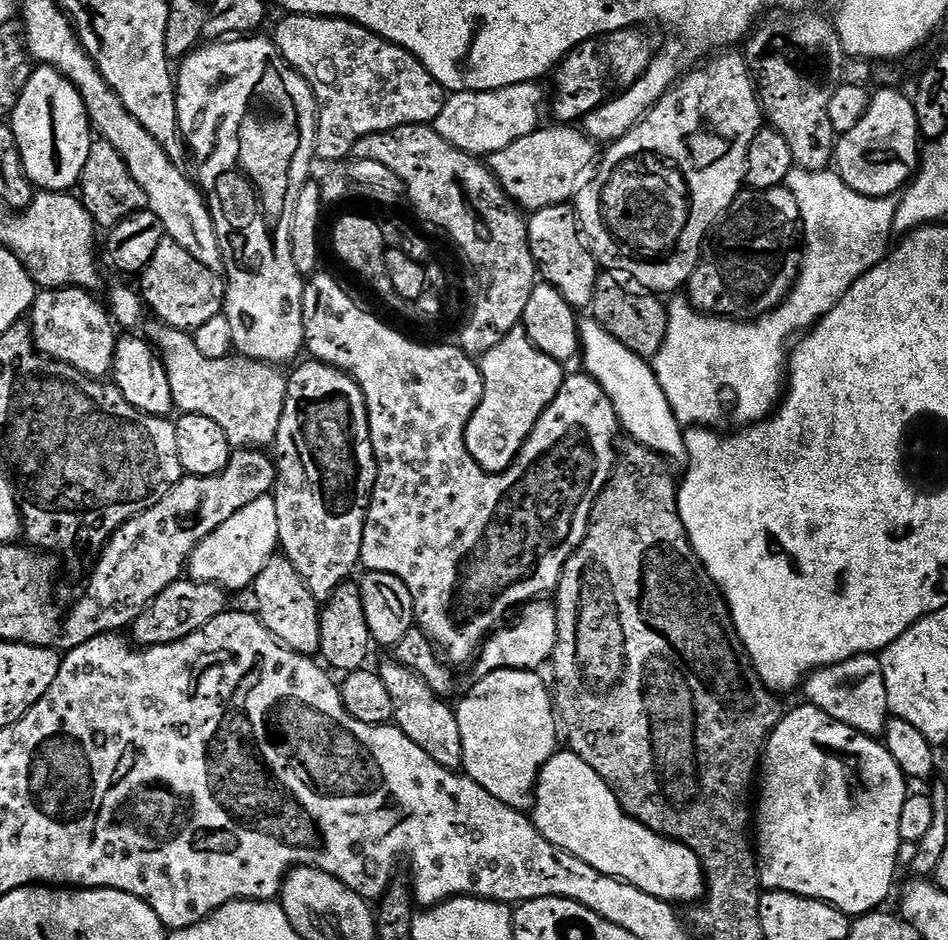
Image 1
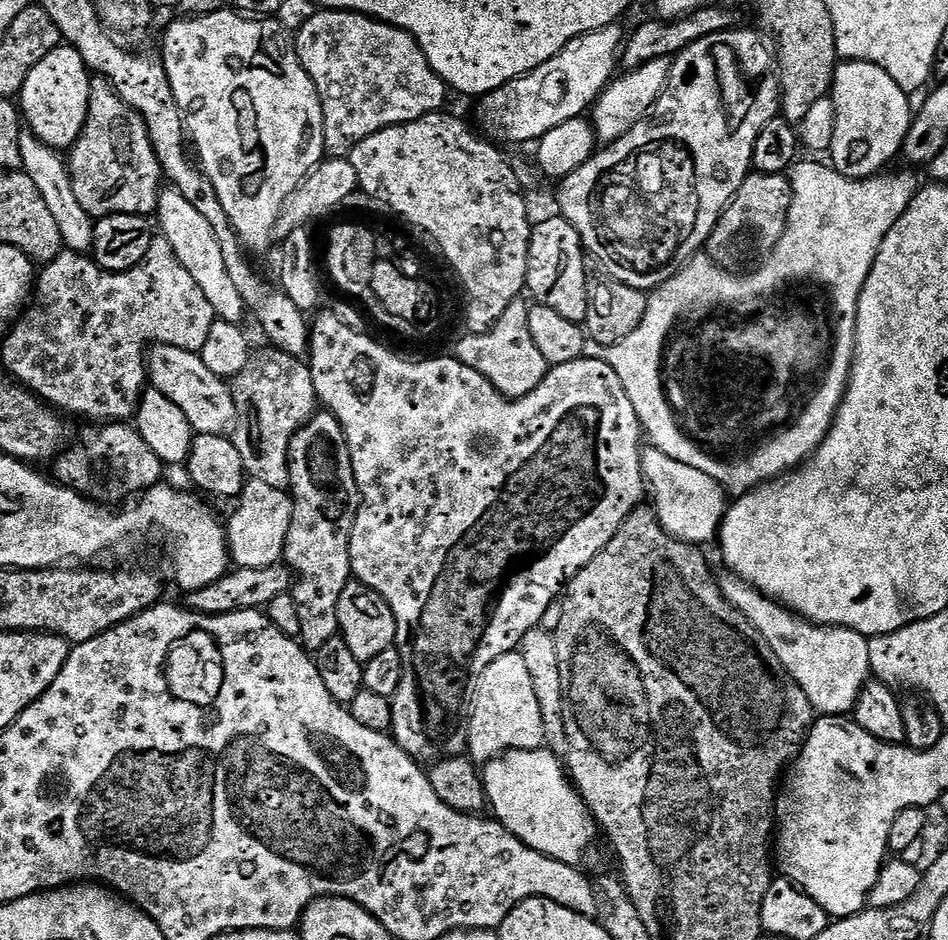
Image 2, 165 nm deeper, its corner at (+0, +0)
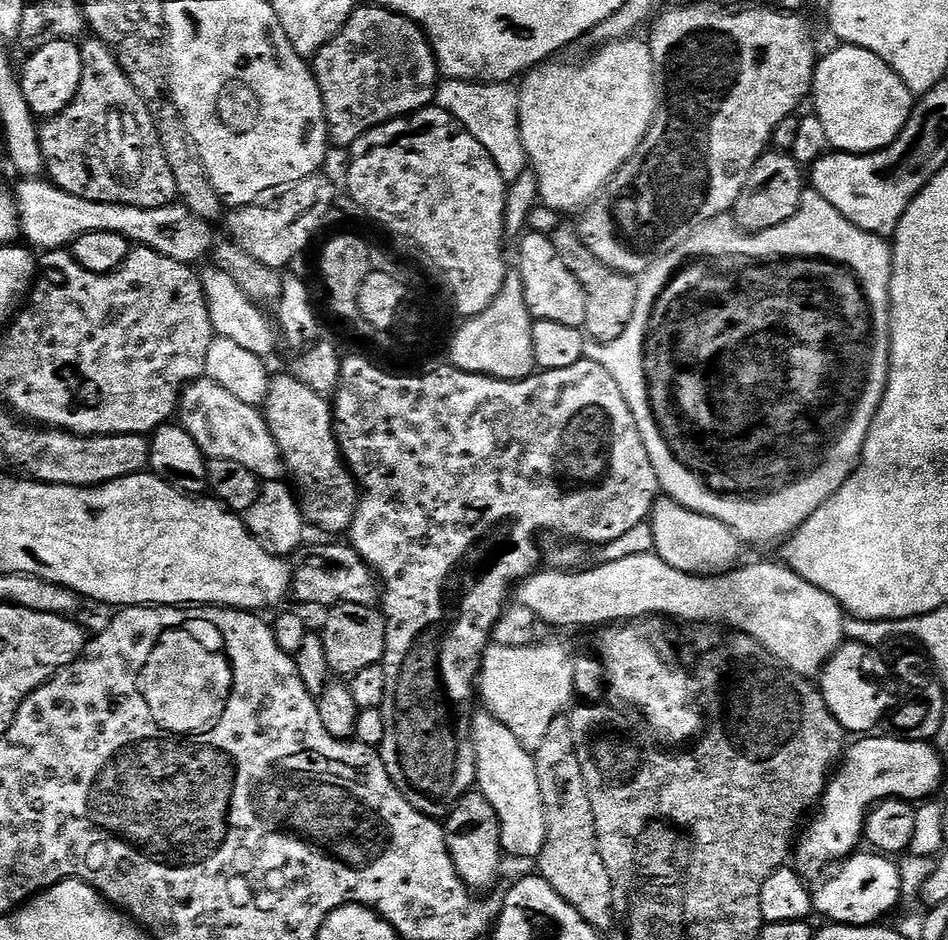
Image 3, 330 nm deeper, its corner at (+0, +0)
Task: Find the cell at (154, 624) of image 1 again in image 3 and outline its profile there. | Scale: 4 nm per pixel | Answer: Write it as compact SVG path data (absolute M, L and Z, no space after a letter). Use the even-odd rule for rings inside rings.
M328 543L332 544L320 544L309 552L301 551L291 561L290 596L300 604L321 604L324 610L335 604L377 607L382 600L382 585L372 567L356 553L351 543Z

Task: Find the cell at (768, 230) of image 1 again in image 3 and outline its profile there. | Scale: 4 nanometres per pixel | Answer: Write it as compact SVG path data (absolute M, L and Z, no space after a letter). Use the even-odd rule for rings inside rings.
M766 150L754 162L730 215L743 232L771 230L794 218L805 191L806 172L799 162L789 153Z

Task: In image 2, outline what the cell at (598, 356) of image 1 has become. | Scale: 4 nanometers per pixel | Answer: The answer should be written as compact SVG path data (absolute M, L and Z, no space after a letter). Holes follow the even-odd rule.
M651 446L641 451L641 464L645 485L654 498L652 506L661 526L671 536L687 544L702 546L704 542L713 541L728 509L728 494L721 483L702 470L676 462Z

